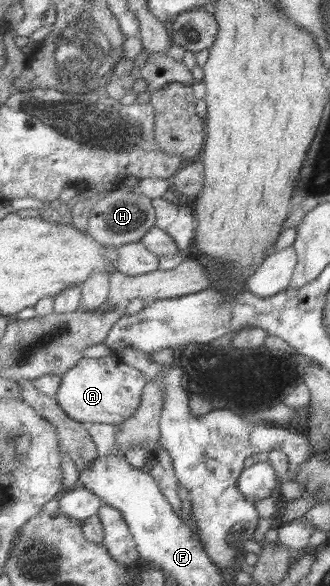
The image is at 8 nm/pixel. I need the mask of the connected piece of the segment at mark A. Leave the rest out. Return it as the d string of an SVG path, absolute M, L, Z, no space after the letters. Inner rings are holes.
M116 352L99 358L85 356L62 376L62 386L56 398L68 416L78 422L118 426L132 419L139 410L148 382L147 376L138 367L120 360Z

